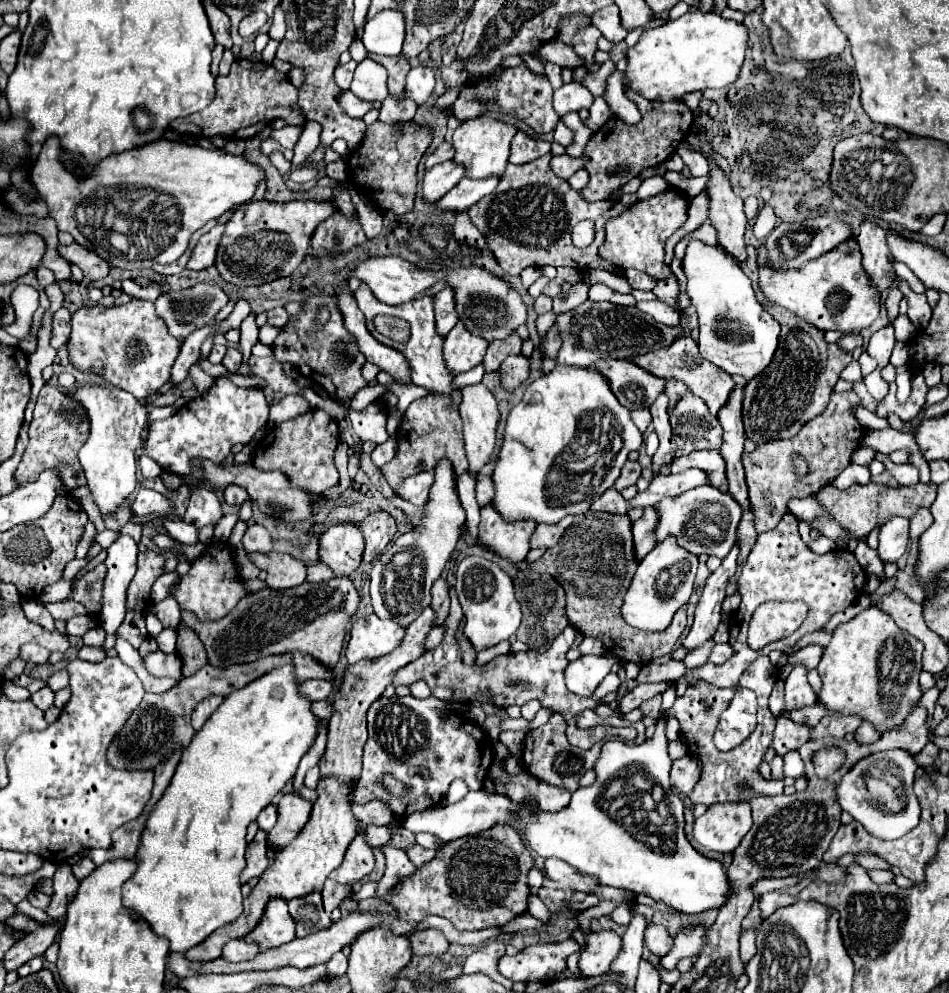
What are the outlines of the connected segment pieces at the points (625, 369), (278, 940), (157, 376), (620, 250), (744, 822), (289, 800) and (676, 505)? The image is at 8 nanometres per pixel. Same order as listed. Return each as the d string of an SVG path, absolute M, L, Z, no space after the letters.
M599 360L593 364L593 368L607 378L611 392L629 410L649 408L655 396L659 396L659 392L665 388L663 378L651 376L627 360Z
M271 900L259 926L245 938L249 942L255 942L259 946L259 952L291 942L295 938L295 922L287 910L287 900Z
M135 298L113 308L81 308L73 314L71 324L69 360L73 366L81 372L103 376L113 386L133 394L137 400L149 398L169 380L171 366L183 346L183 338L171 336L165 320L159 320L155 304Z
M669 188L653 198L639 200L629 206L623 214L607 220L605 224L605 242L599 248L599 256L619 264L621 268L637 268L655 280L671 276L671 268L663 262L663 248L667 238L687 220L687 196L681 190Z
M713 804L695 820L693 836L707 850L731 854L739 846L739 840L749 832L751 824L749 804Z
M295 792L283 794L277 802L277 824L269 832L271 844L277 848L285 848L295 834L299 834L299 828L307 822L307 816L311 814L311 802L301 798Z
M699 486L689 492L683 492L681 496L661 500L655 504L659 520L655 526L655 538L657 542L663 542L667 536L675 536L677 544L685 548L687 552L701 556L717 556L723 560L731 548L735 546L735 528L739 524L739 504L731 500L727 492L719 492L711 486Z

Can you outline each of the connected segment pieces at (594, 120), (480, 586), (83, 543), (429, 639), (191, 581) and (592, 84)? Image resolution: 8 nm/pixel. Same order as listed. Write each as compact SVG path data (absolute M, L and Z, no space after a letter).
M595 98L589 108L589 118L585 123L593 132L599 131L612 116L612 112L603 98Z
M467 556L459 562L455 580L455 590L465 616L463 634L467 636L471 646L479 652L503 640L509 640L521 624L521 608L515 598L511 576L503 572L495 562L489 562L481 556Z
M89 522L89 524L85 526L85 532L83 532L79 544L77 544L77 558L85 558L85 556L87 556L89 548L91 548L91 544L93 544L93 540L95 540L95 536L97 536L97 530L95 530L93 522Z
M444 624L434 627L427 635L424 645L424 650L429 651L437 647L444 636Z
M211 544L203 558L191 562L189 574L185 574L179 586L173 590L173 598L179 602L179 606L183 610L195 612L199 620L223 618L227 612L231 612L231 608L235 608L235 604L241 600L243 594L249 594L249 592L243 588L241 580L237 578L237 568L233 564L231 548L225 544Z
M603 64L603 66L597 68L595 72L589 72L587 76L583 76L579 84L583 84L585 88L589 88L591 94L593 94L593 92L603 92L603 90L605 90L605 80L607 80L607 76L609 76L611 72L615 72L613 64Z

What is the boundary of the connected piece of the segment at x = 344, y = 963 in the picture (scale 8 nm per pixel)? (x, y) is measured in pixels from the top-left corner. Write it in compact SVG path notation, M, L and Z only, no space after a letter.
M340 951L335 953L326 963L327 976L336 977L346 974L348 968L348 958Z

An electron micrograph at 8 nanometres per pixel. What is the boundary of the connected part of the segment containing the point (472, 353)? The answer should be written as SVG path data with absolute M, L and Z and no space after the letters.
M455 324L455 328L447 334L443 342L443 358L447 370L453 376L459 376L477 364L481 364L487 350L487 342L479 336L471 336L463 324Z

